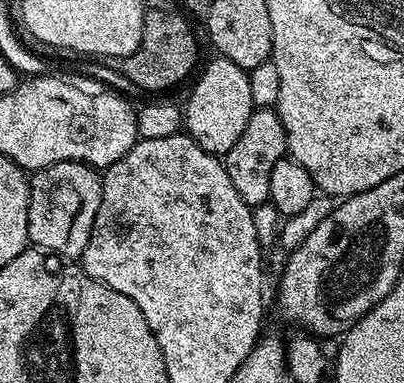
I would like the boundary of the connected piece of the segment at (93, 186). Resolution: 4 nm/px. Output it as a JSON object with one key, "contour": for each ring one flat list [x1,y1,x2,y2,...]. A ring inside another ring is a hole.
{"contour":[[63,161,35,170,28,186,29,242,57,257,83,258,101,199,101,174,82,161]]}

